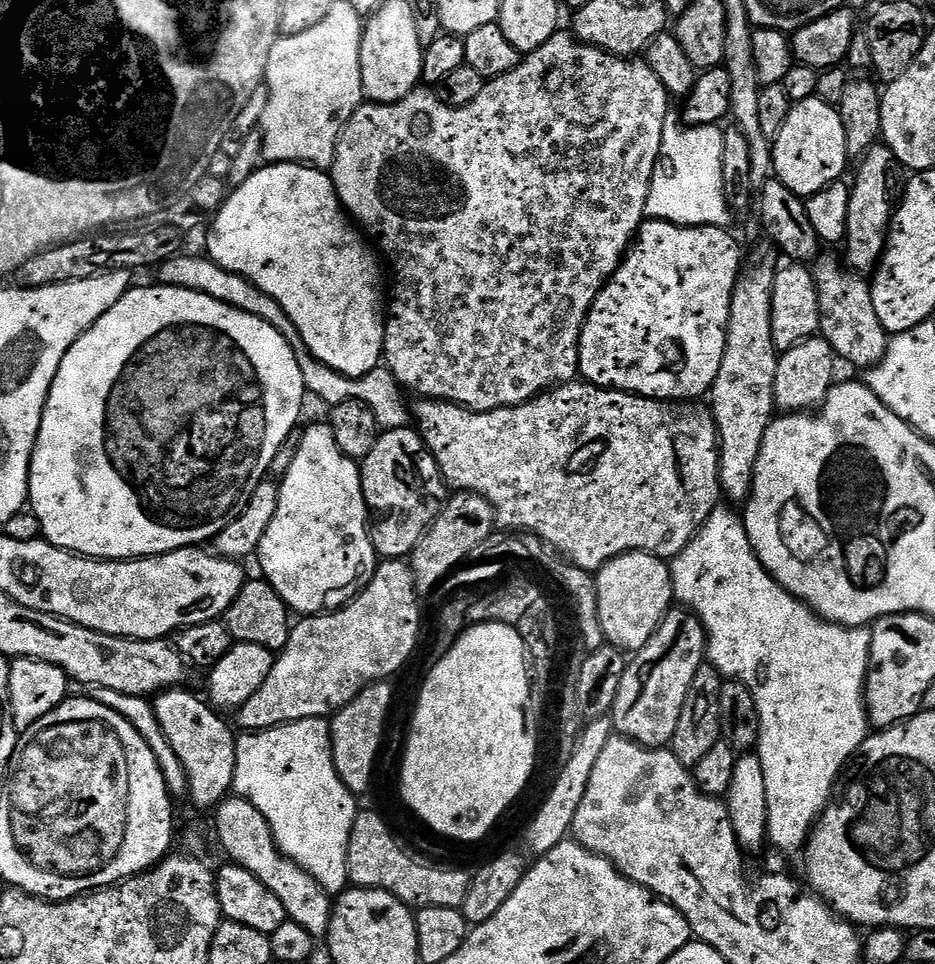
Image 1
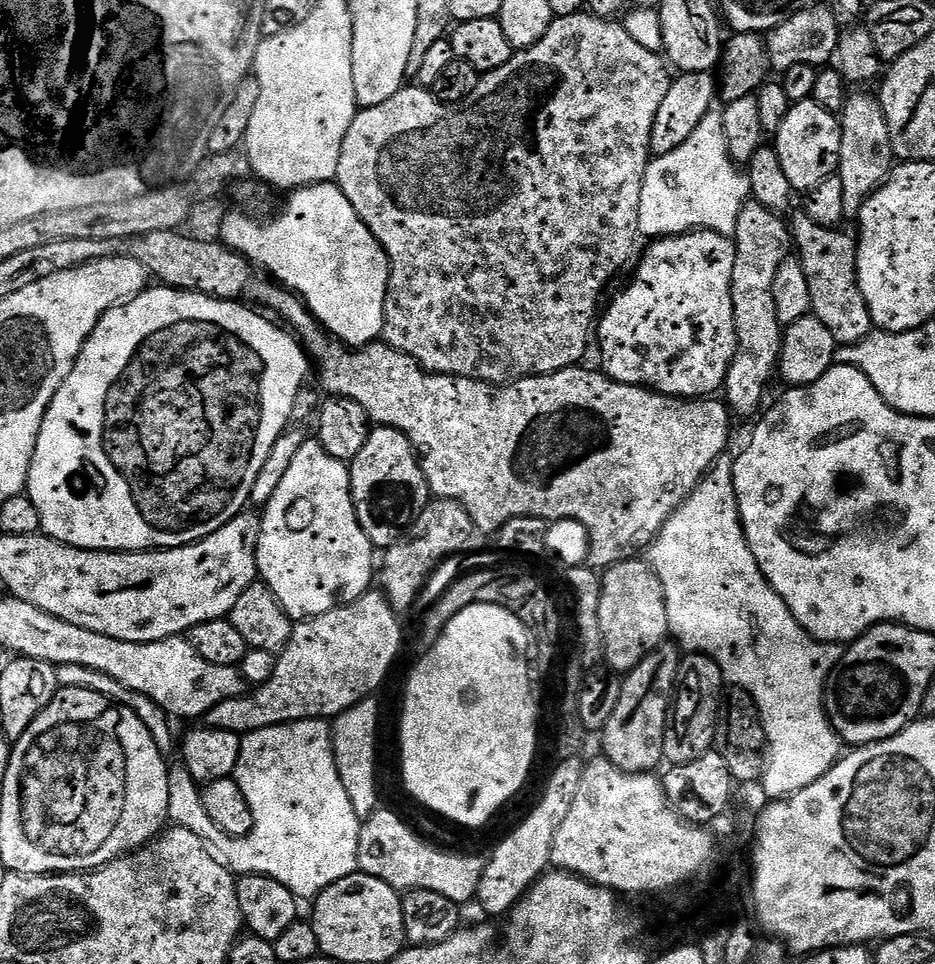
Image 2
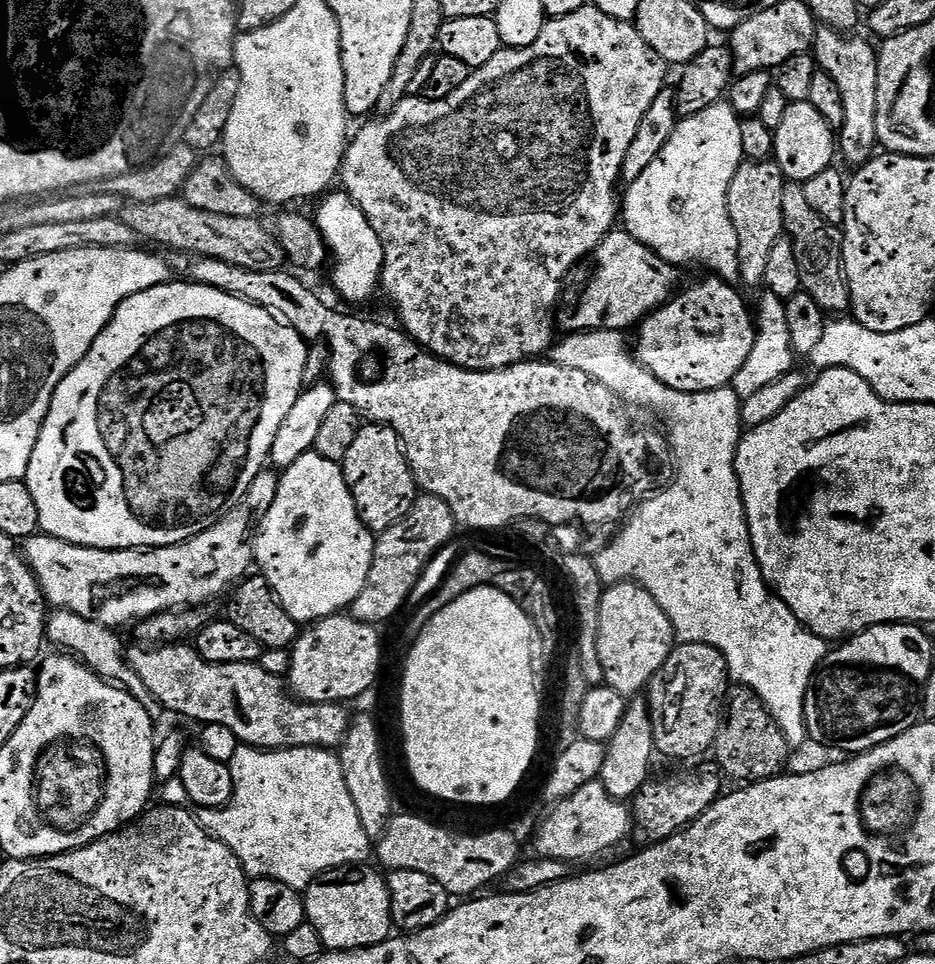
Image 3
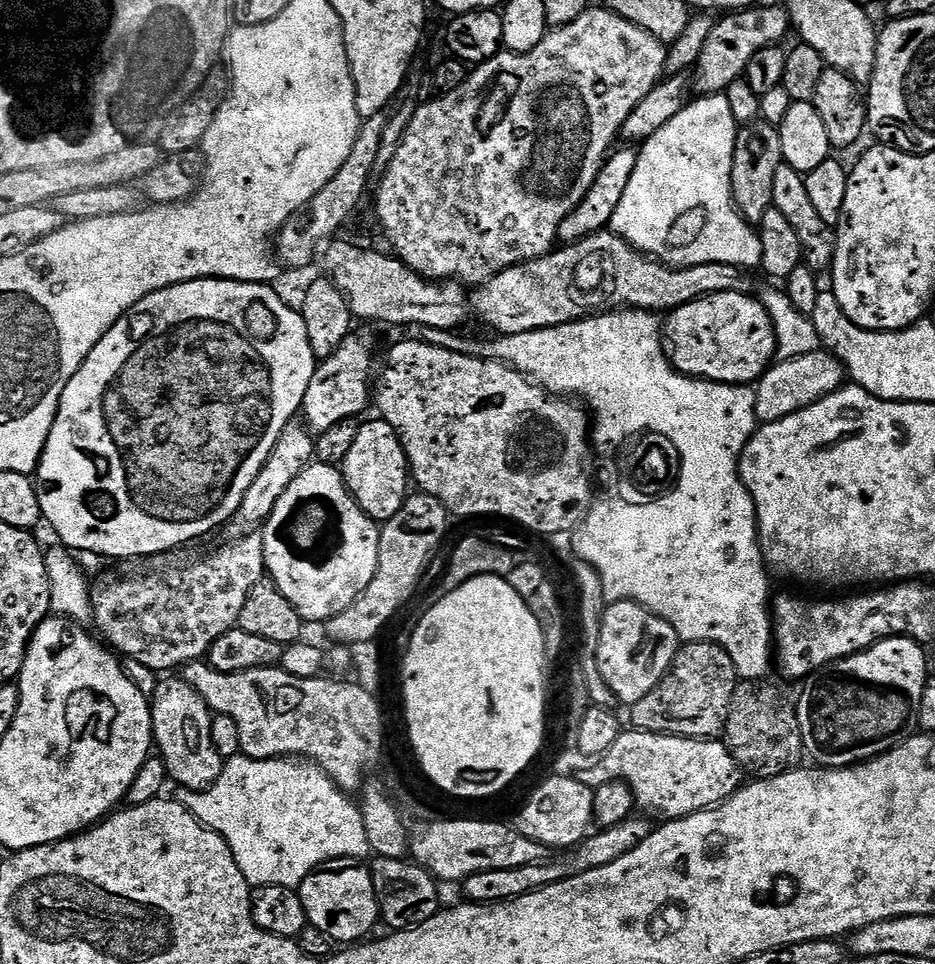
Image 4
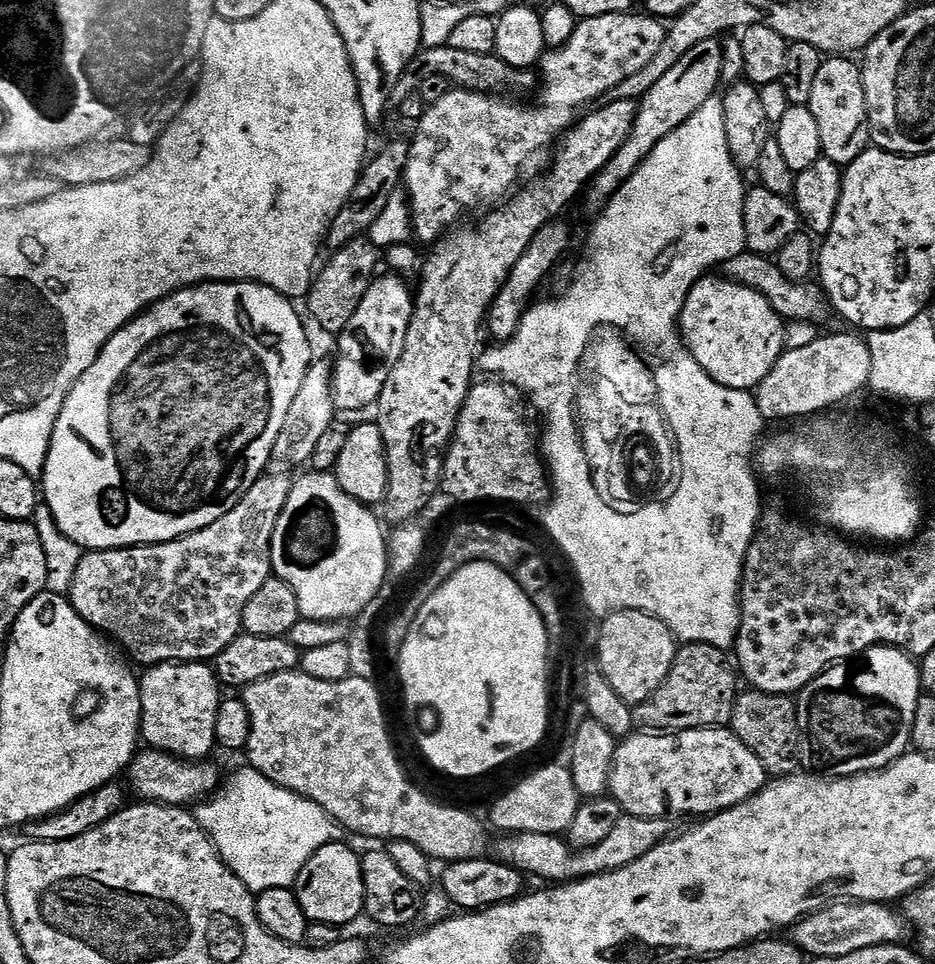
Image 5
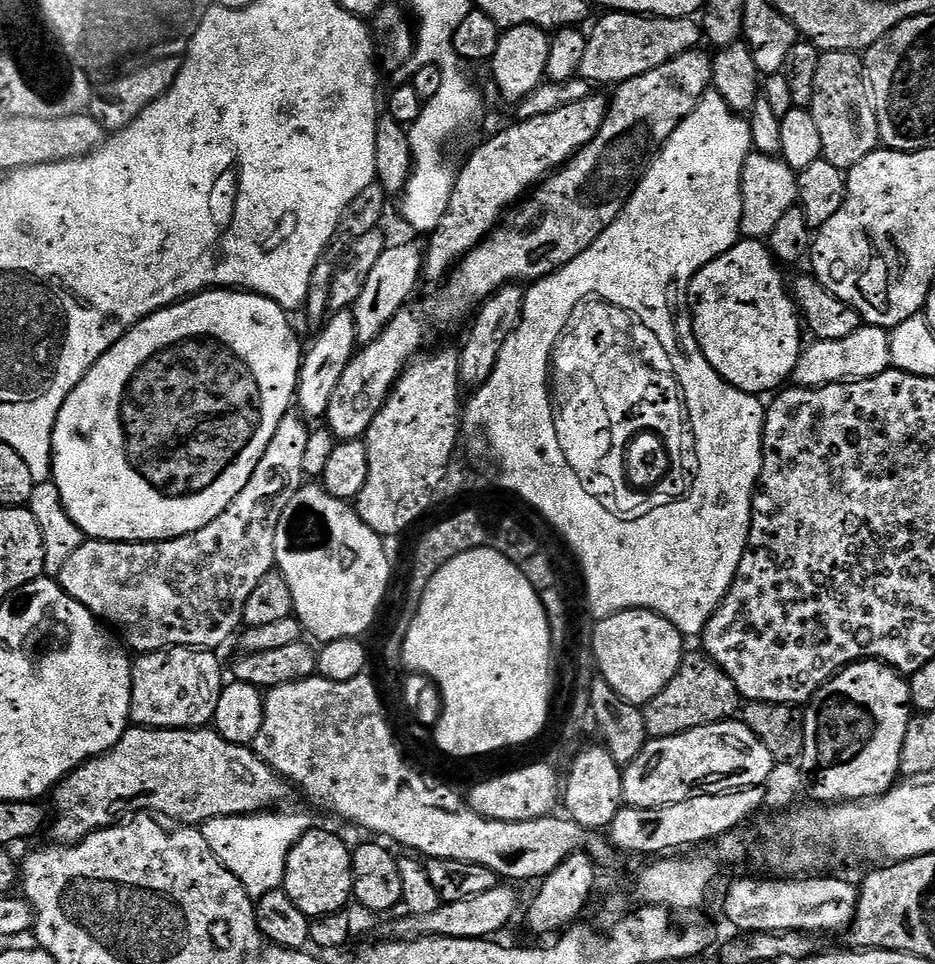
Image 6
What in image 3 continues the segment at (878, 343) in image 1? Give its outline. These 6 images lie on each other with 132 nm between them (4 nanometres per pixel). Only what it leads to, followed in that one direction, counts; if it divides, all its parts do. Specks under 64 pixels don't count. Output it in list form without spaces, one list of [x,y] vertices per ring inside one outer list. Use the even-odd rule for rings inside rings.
[[[785,183],[782,190],[782,218],[787,239],[794,246],[794,258],[798,258],[800,286],[810,294],[814,302],[826,314],[844,314],[851,309],[852,299],[848,289],[848,279],[844,277],[844,242],[837,225],[828,224],[826,218],[810,207],[803,183]]]

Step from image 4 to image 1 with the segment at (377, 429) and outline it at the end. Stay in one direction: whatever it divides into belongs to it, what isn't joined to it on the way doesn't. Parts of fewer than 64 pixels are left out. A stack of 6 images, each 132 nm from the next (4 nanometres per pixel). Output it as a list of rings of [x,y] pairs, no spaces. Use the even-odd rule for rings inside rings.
[[[415,427],[390,428],[381,431],[374,442],[374,450],[360,464],[360,481],[364,500],[370,509],[370,531],[376,555],[389,560],[411,557],[418,542],[428,533],[428,528],[440,517],[440,509],[446,503],[446,485],[440,468],[434,462],[432,451],[424,445]]]

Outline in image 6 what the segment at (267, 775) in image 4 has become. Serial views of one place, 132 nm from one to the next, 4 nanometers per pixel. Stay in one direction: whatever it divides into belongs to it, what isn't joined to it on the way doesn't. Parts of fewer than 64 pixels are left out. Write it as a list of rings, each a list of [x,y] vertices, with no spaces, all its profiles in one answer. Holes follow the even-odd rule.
[[[265,810],[253,812],[251,816],[219,816],[199,825],[202,838],[210,850],[242,882],[246,894],[259,898],[277,891],[283,885],[284,871],[288,855],[293,846],[310,831],[308,820],[300,812],[284,812],[285,810]]]

